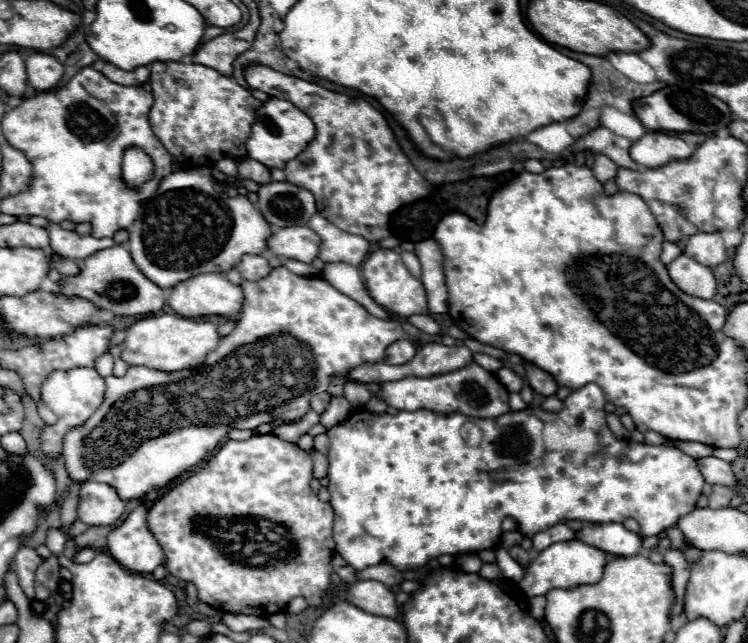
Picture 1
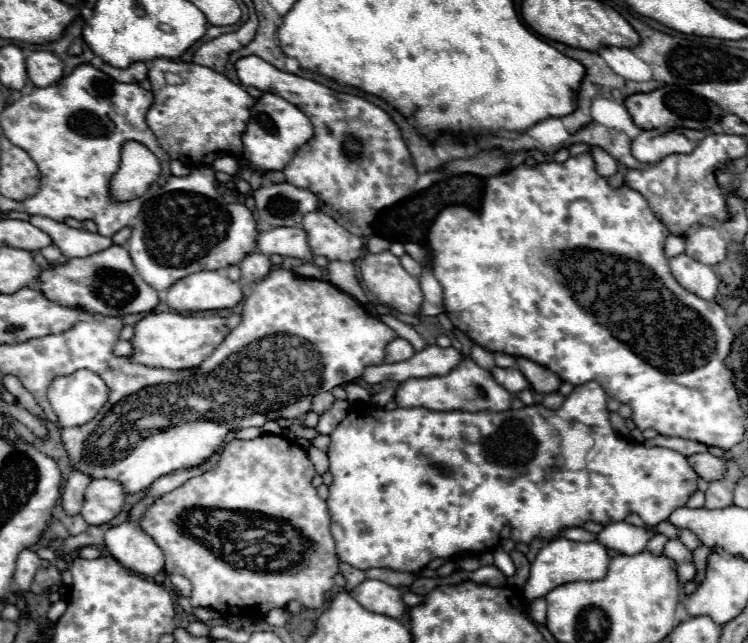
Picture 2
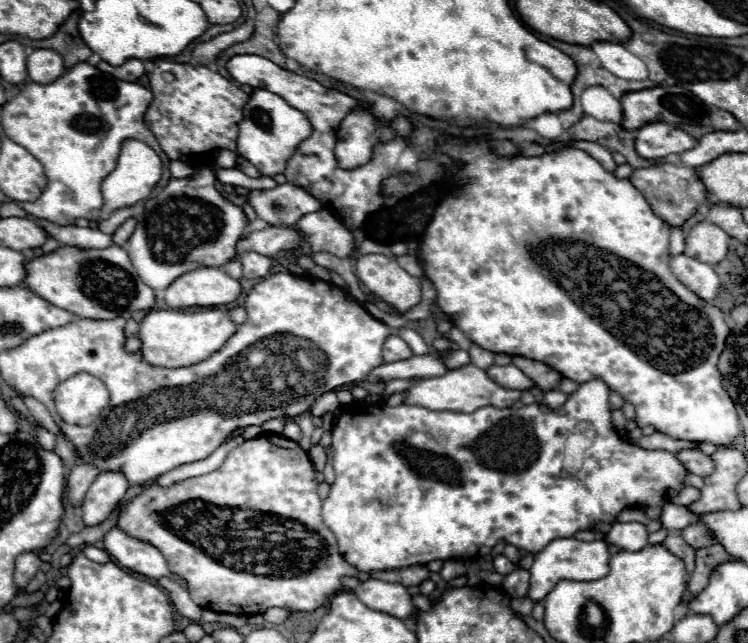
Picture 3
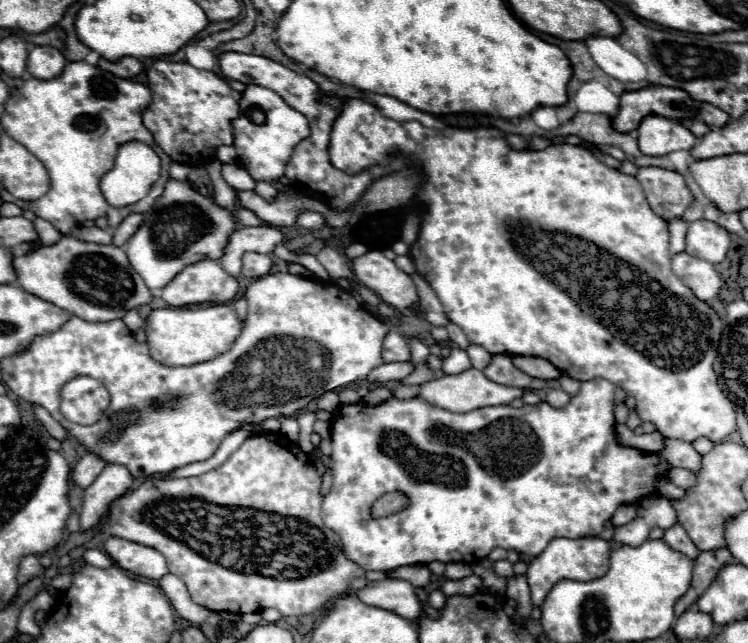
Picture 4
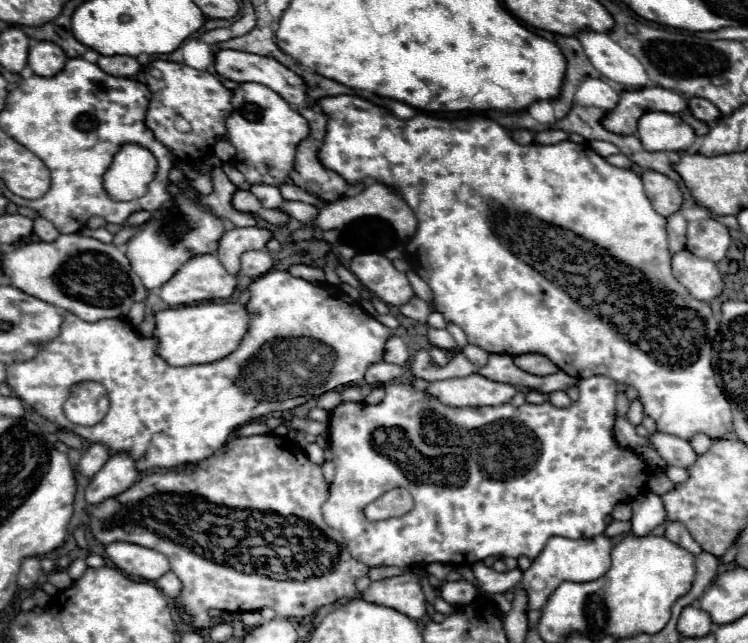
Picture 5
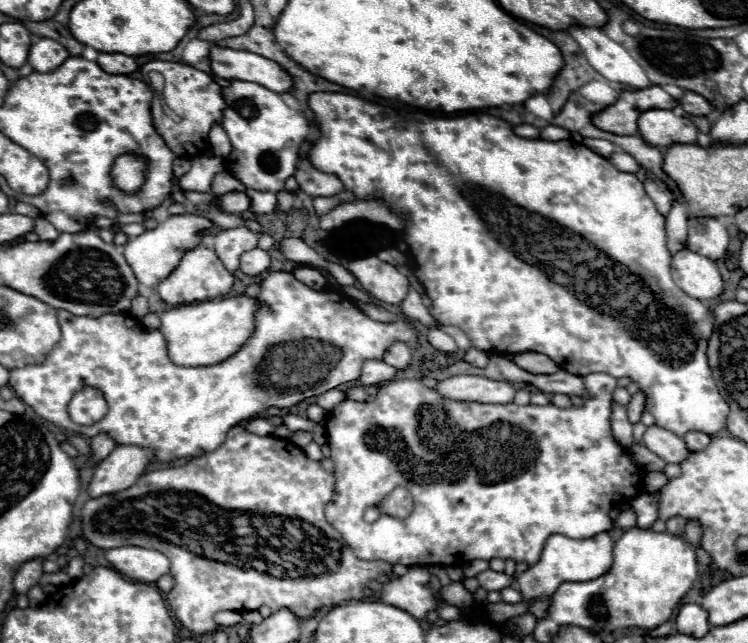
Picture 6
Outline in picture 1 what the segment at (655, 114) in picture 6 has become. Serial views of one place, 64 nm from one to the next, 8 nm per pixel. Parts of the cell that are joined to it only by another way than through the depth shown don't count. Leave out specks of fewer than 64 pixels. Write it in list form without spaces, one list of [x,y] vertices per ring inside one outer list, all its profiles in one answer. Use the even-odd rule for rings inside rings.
[[[646,132],[640,140],[632,142],[630,148],[632,160],[646,168],[660,168],[672,160],[686,160],[692,152],[690,144],[666,132]]]

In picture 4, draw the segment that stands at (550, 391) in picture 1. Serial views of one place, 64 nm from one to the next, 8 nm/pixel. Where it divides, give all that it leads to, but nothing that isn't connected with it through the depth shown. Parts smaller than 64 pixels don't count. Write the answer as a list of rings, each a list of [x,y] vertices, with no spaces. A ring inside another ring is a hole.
[[[512,356],[512,364],[528,376],[540,380],[558,380],[562,376],[562,372],[558,368],[552,368],[548,360],[540,360],[536,356]]]

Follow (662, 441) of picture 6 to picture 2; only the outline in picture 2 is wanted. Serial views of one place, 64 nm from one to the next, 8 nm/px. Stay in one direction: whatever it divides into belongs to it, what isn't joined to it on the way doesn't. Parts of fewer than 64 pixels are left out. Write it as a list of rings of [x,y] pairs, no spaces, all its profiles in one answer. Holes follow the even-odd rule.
[[[694,454],[688,458],[692,468],[698,472],[700,478],[704,478],[706,482],[714,482],[714,480],[722,480],[726,474],[726,462],[722,458],[716,458],[712,454]]]

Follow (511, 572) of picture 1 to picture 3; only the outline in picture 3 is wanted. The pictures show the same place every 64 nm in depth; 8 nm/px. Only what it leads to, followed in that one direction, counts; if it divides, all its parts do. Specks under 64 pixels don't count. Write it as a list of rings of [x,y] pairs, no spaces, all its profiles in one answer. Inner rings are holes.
[[[498,554],[498,556],[494,556],[494,570],[500,572],[502,576],[508,576],[514,570],[514,564],[504,554]]]

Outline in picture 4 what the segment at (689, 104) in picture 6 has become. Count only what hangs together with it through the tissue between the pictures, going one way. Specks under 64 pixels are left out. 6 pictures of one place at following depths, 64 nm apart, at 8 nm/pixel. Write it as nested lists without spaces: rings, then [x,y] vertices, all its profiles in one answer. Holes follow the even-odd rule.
[[[700,104],[700,116],[712,128],[722,128],[722,126],[730,124],[730,116],[712,104]]]

